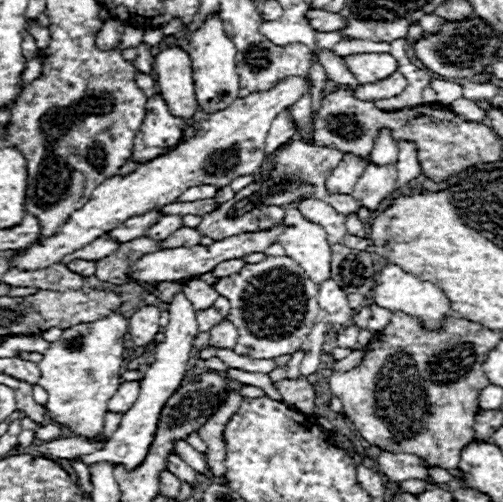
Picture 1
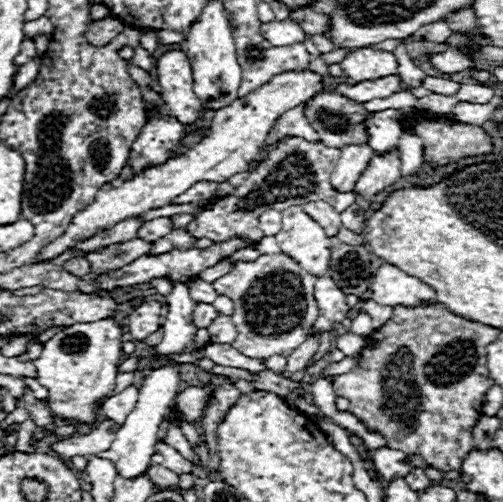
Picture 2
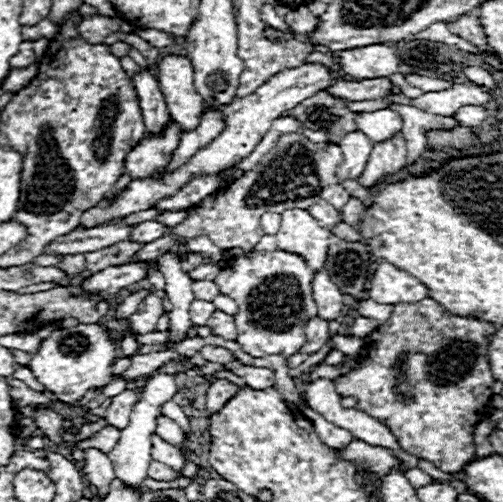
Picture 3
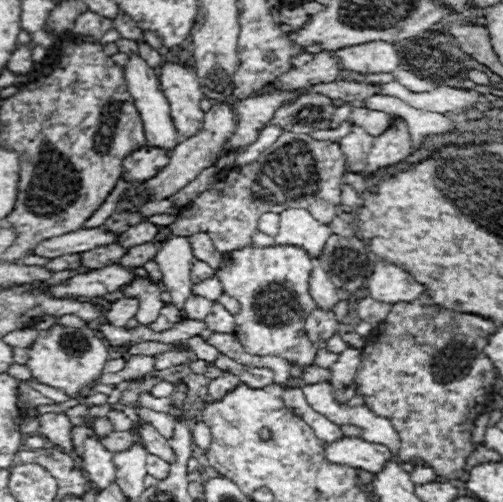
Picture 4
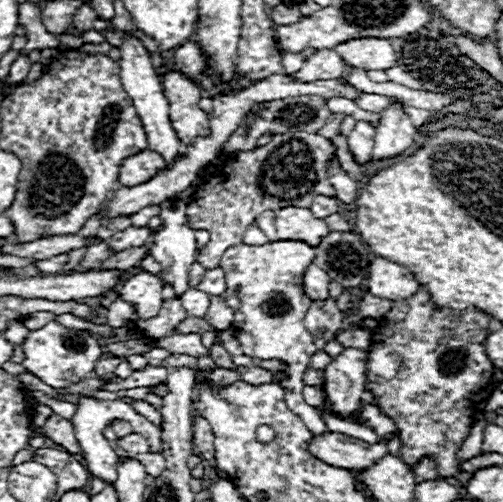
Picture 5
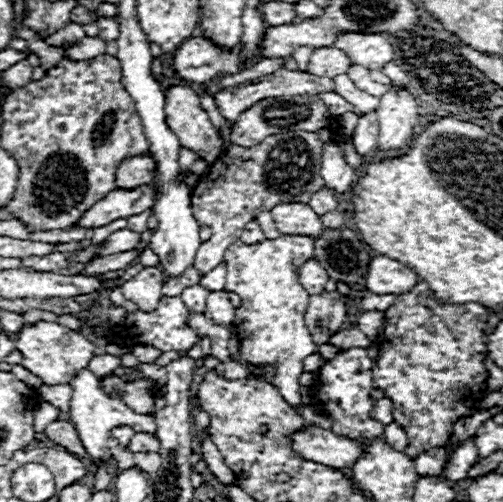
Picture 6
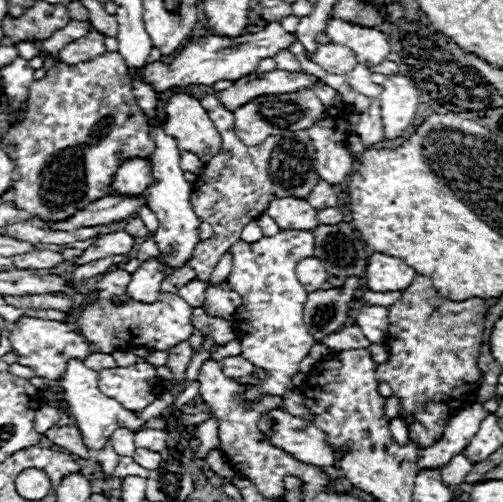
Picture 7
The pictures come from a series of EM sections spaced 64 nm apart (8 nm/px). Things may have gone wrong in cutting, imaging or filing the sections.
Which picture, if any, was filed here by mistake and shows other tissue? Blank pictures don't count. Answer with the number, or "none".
none

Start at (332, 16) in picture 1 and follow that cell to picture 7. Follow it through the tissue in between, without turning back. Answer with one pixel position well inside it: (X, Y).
(273, 10)

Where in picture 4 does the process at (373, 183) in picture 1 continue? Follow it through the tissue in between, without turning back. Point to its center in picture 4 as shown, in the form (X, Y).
(393, 148)

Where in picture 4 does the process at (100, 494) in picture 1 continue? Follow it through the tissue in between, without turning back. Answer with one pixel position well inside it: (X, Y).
(99, 464)

